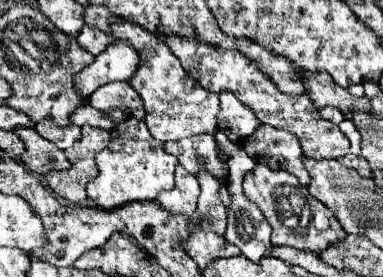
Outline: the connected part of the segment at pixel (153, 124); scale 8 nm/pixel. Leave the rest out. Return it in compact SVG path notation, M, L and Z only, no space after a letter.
M115 22L111 32L115 38L127 40L141 56L141 64L129 82L145 102L145 124L153 138L167 142L217 132L219 94L197 86L197 82L193 82L193 78L185 74L185 68L181 66L181 62L177 62L161 36L149 34L149 30L141 30L141 26L137 26L135 22Z

